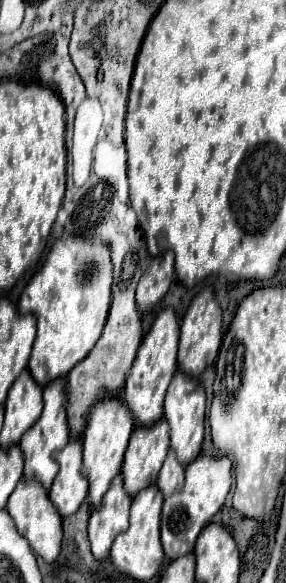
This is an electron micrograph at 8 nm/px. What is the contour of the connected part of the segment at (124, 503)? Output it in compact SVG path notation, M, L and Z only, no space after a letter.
M118 475L108 493L104 495L104 505L90 515L88 537L92 543L94 559L104 561L110 555L110 547L118 533L128 529L128 511L130 511L130 495L124 491L122 477Z

